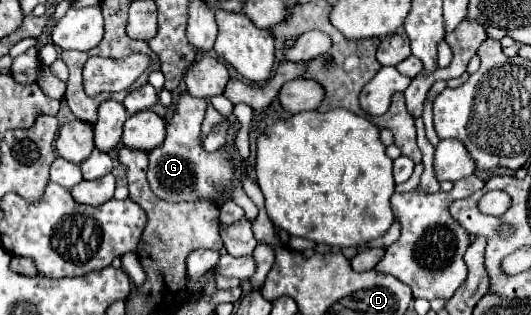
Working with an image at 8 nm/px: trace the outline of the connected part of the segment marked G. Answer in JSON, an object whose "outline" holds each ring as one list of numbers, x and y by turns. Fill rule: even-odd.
{"outline":[[182,93,176,103,176,113,166,125,166,141,158,149,150,151,148,181,152,191,168,201,194,201,194,199,220,199,226,185,234,181,234,169,230,155,224,149,206,153,200,143,200,127,206,115,206,99,196,99,190,93]]}

